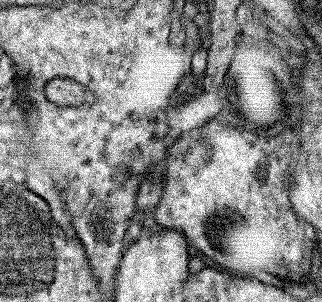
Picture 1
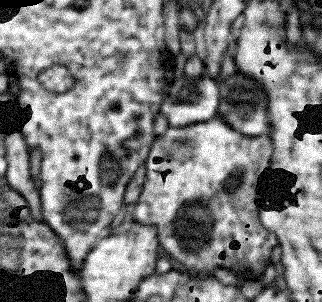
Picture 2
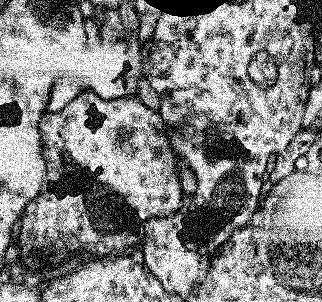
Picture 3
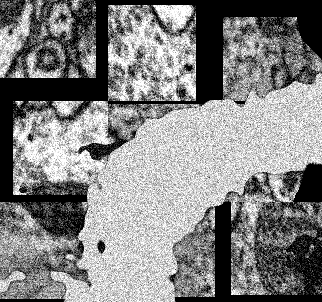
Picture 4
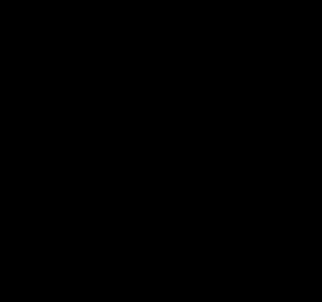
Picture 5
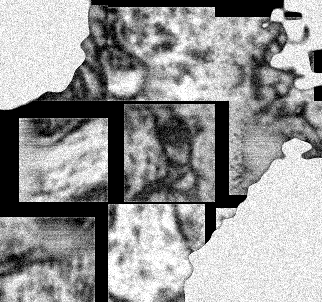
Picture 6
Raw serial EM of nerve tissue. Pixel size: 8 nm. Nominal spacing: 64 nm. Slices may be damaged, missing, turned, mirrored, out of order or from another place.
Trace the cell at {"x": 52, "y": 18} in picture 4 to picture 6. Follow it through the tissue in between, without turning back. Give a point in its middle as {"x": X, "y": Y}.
{"x": 97, "y": 33}

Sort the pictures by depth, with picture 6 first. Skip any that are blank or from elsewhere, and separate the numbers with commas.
6, 1, 2, 3, 4

